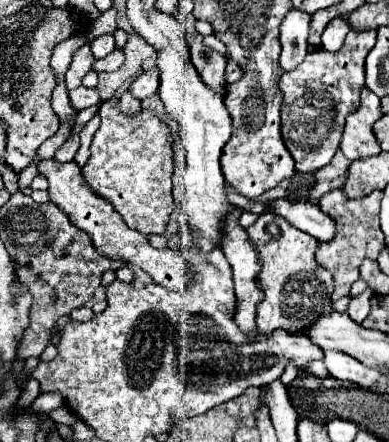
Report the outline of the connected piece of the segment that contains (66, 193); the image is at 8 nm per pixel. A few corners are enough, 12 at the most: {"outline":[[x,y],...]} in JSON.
{"outline":[[40,162],[50,202],[94,248],[170,290],[192,284],[182,256],[154,248],[82,178]]}

